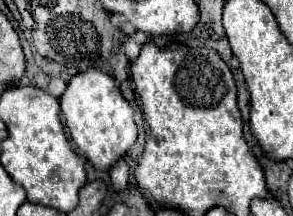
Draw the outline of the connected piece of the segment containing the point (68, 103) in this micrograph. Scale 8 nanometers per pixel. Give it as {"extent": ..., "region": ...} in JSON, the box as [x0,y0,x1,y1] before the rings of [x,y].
{"extent":[61,70,137,170],"region":[[[85,70],[71,78],[65,94],[61,96],[61,116],[69,128],[75,152],[87,158],[93,168],[109,170],[115,166],[135,144],[137,126],[129,102],[121,96],[115,80],[99,70]]]}

